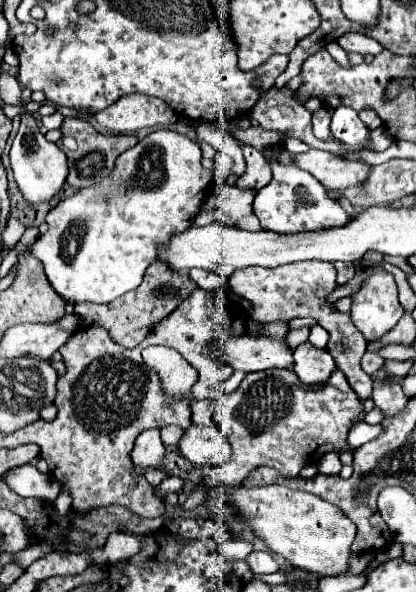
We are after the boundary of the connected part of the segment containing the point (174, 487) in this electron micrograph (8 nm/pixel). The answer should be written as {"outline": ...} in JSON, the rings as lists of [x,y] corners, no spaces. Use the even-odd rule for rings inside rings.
{"outline":[[[168,477],[156,487],[156,495],[158,495],[158,499],[164,499],[164,495],[170,493],[170,491],[178,493],[182,489],[182,485],[184,485],[184,481],[180,477]]]}

